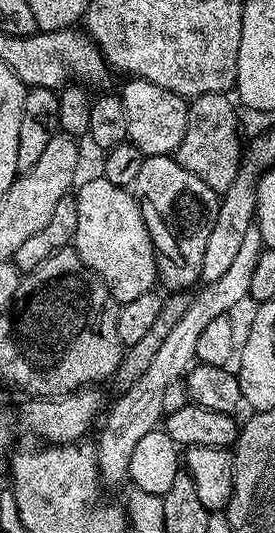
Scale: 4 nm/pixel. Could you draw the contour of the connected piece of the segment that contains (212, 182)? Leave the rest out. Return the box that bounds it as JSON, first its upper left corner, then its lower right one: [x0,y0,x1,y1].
[174,93,242,193]

